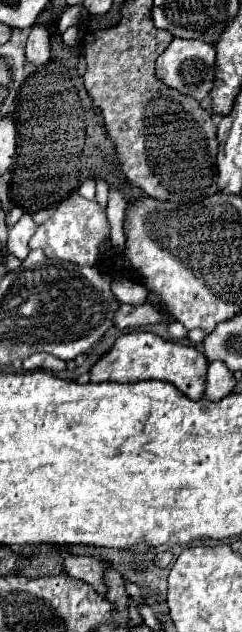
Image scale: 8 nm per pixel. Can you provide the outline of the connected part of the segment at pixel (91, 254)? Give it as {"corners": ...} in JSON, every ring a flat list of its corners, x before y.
{"corners":[[72,193,66,201,62,201,52,217,38,225,36,233,30,239,30,249,44,249,44,253,52,259,72,261,76,265,96,265,100,263,100,243,110,235,110,227,106,221,106,213,100,209,96,201,86,201,78,193]]}

